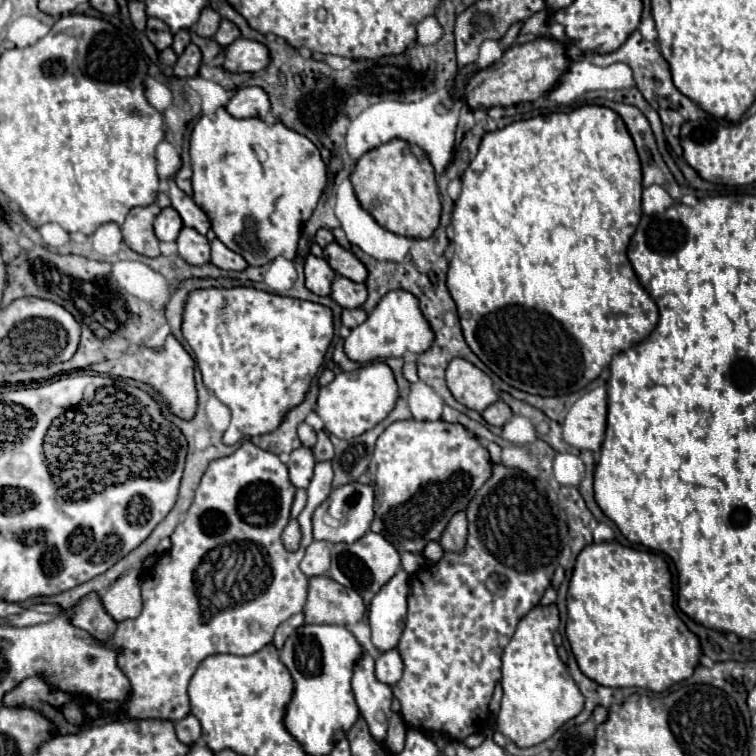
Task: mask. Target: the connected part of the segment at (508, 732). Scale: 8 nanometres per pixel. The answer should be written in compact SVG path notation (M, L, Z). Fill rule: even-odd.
M555 604L551 606L535 606L517 626L517 632L513 634L511 642L503 650L503 676L501 676L501 686L503 686L503 700L501 700L501 712L497 716L497 726L495 730L501 732L505 738L515 742L519 748L529 748L545 742L551 738L567 720L575 718L583 710L583 696L577 688L577 684L571 680L567 666L559 660L555 644L553 644L553 632L559 626L559 612Z

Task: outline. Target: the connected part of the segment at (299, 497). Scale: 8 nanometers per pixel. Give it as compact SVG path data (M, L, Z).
M297 490L295 500L293 500L293 508L291 508L291 518L297 518L301 514L301 510L307 504L307 492L305 490Z

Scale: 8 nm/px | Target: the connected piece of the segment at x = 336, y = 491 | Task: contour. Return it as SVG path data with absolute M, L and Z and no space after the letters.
M351 482L339 488L333 488L327 500L313 512L313 536L323 542L345 542L351 544L359 540L371 526L373 520L373 488L369 484Z

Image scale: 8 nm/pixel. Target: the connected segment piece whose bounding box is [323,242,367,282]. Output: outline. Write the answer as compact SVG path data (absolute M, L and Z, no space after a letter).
M331 242L323 248L323 258L339 276L345 276L353 282L363 282L367 278L367 270L363 268L363 264L349 250L341 248L337 242Z

